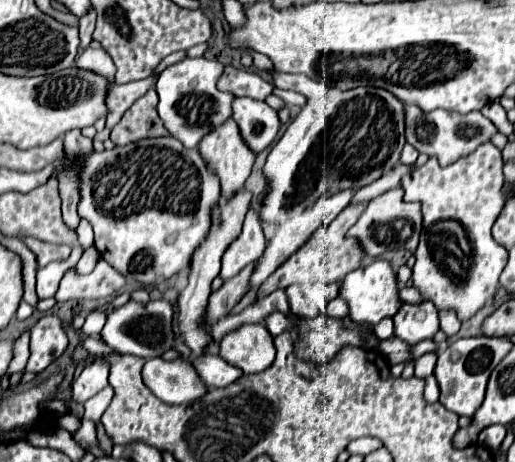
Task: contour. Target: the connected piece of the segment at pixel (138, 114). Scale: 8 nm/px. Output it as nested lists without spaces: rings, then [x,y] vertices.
[[[150,87],[146,95],[142,95],[118,121],[118,125],[112,129],[110,139],[116,145],[134,143],[144,137],[164,137],[170,135],[166,127],[162,125],[162,119],[156,113],[158,95],[156,89]]]

